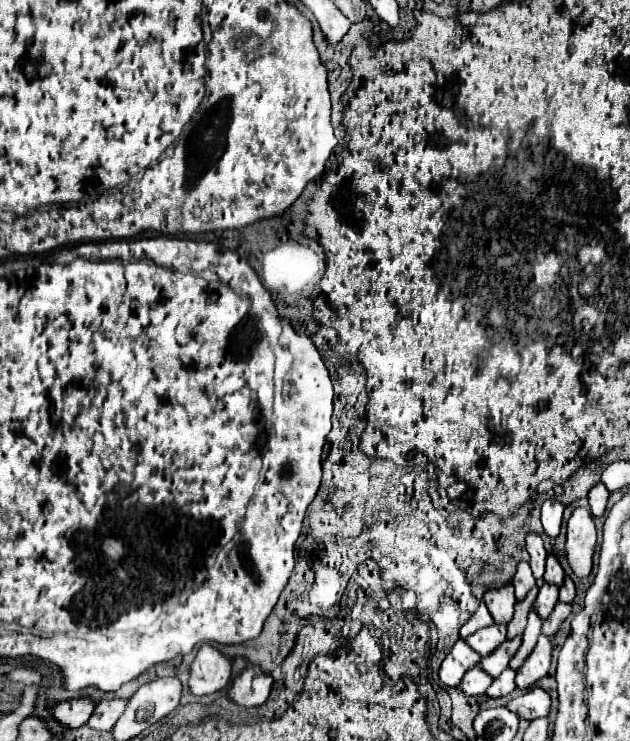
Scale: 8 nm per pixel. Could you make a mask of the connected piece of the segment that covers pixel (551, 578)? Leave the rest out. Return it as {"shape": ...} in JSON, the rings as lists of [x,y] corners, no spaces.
{"shape":[[[548,554],[548,558],[546,558],[546,572],[544,572],[544,582],[560,586],[560,584],[562,584],[562,580],[564,580],[564,570],[562,570],[562,566],[560,566],[558,558],[556,558],[554,554]]]}

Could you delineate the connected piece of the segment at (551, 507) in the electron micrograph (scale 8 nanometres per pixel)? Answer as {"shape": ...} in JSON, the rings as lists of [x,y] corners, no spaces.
{"shape":[[[546,500],[542,504],[542,526],[550,538],[560,534],[562,512],[564,512],[564,504],[558,500]]]}

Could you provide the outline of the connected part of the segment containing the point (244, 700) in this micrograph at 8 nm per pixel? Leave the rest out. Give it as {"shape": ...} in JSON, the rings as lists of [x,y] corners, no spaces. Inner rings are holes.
{"shape":[[[248,666],[238,678],[232,680],[226,696],[238,706],[254,708],[266,702],[272,690],[272,682],[274,682],[272,676],[266,676],[262,670]]]}

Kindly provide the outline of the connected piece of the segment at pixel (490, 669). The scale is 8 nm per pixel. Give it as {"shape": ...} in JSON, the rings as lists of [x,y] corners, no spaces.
{"shape":[[[516,636],[516,638],[512,638],[512,640],[504,640],[492,654],[488,654],[488,656],[484,656],[484,658],[480,660],[480,668],[482,668],[484,672],[488,672],[490,676],[496,678],[502,670],[508,668],[508,662],[510,662],[510,658],[514,656],[514,652],[518,650],[520,642],[522,642],[520,636]]]}

